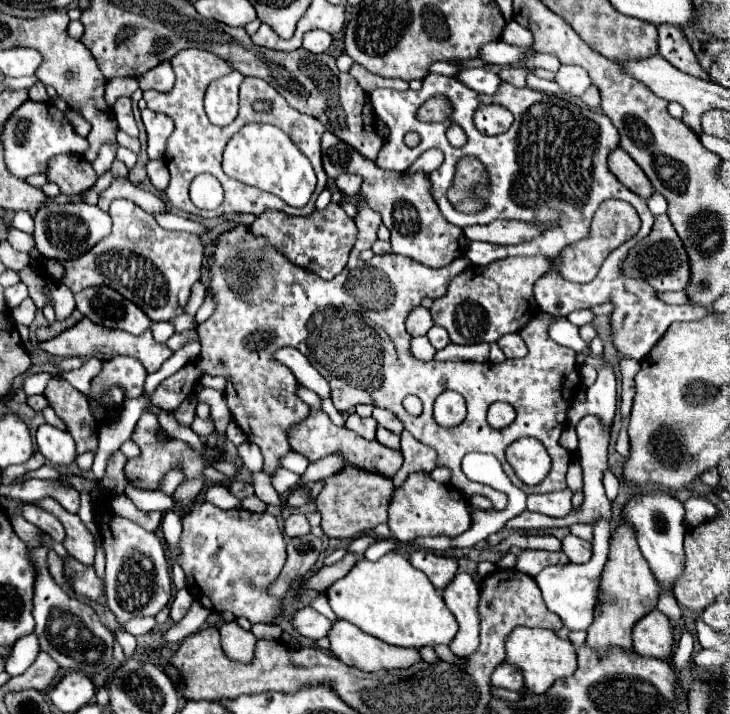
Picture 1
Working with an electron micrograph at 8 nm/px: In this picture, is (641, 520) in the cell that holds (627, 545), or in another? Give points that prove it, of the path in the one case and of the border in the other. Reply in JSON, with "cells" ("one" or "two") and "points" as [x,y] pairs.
{"cells":"two","points":[[622,514],[635,528],[640,550],[648,561],[653,575],[656,577],[659,597]]}

